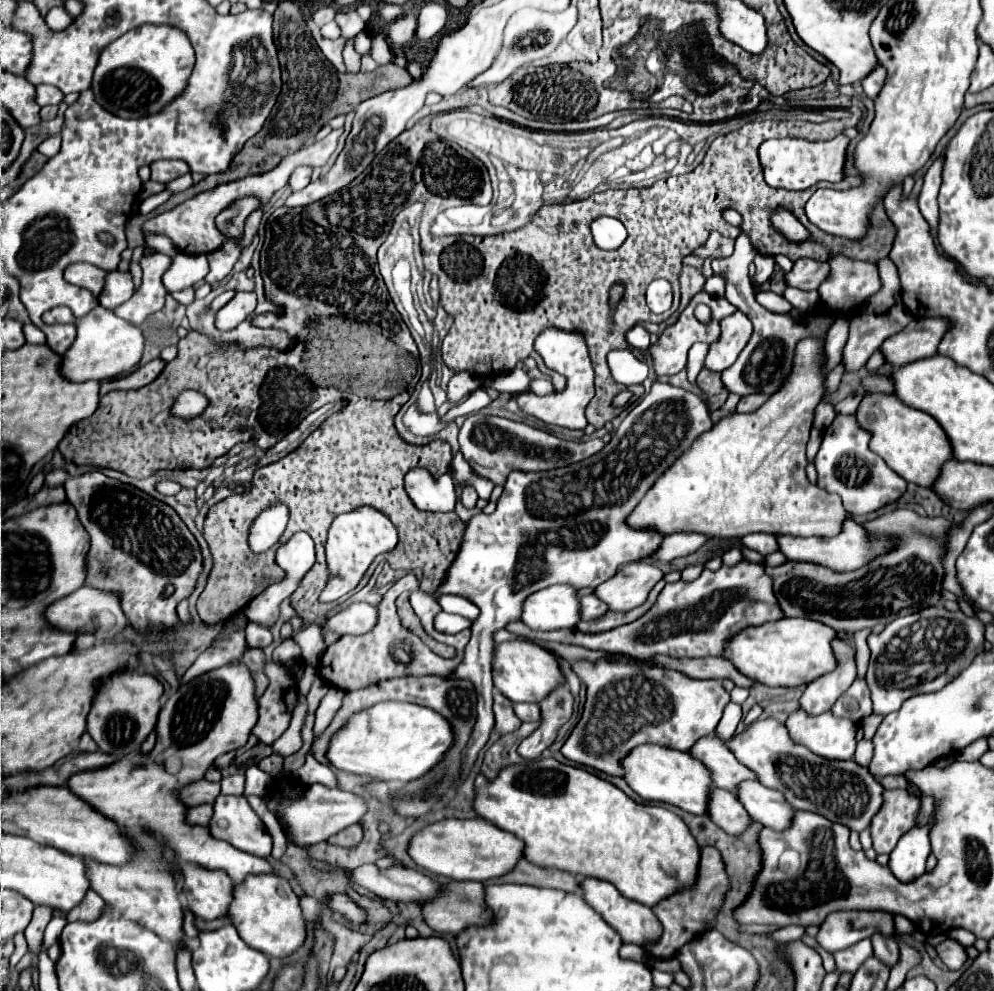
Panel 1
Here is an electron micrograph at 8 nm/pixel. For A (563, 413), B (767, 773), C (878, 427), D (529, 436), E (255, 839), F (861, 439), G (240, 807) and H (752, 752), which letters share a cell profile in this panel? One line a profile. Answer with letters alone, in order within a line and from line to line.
A
B H
C
D
E G
F

